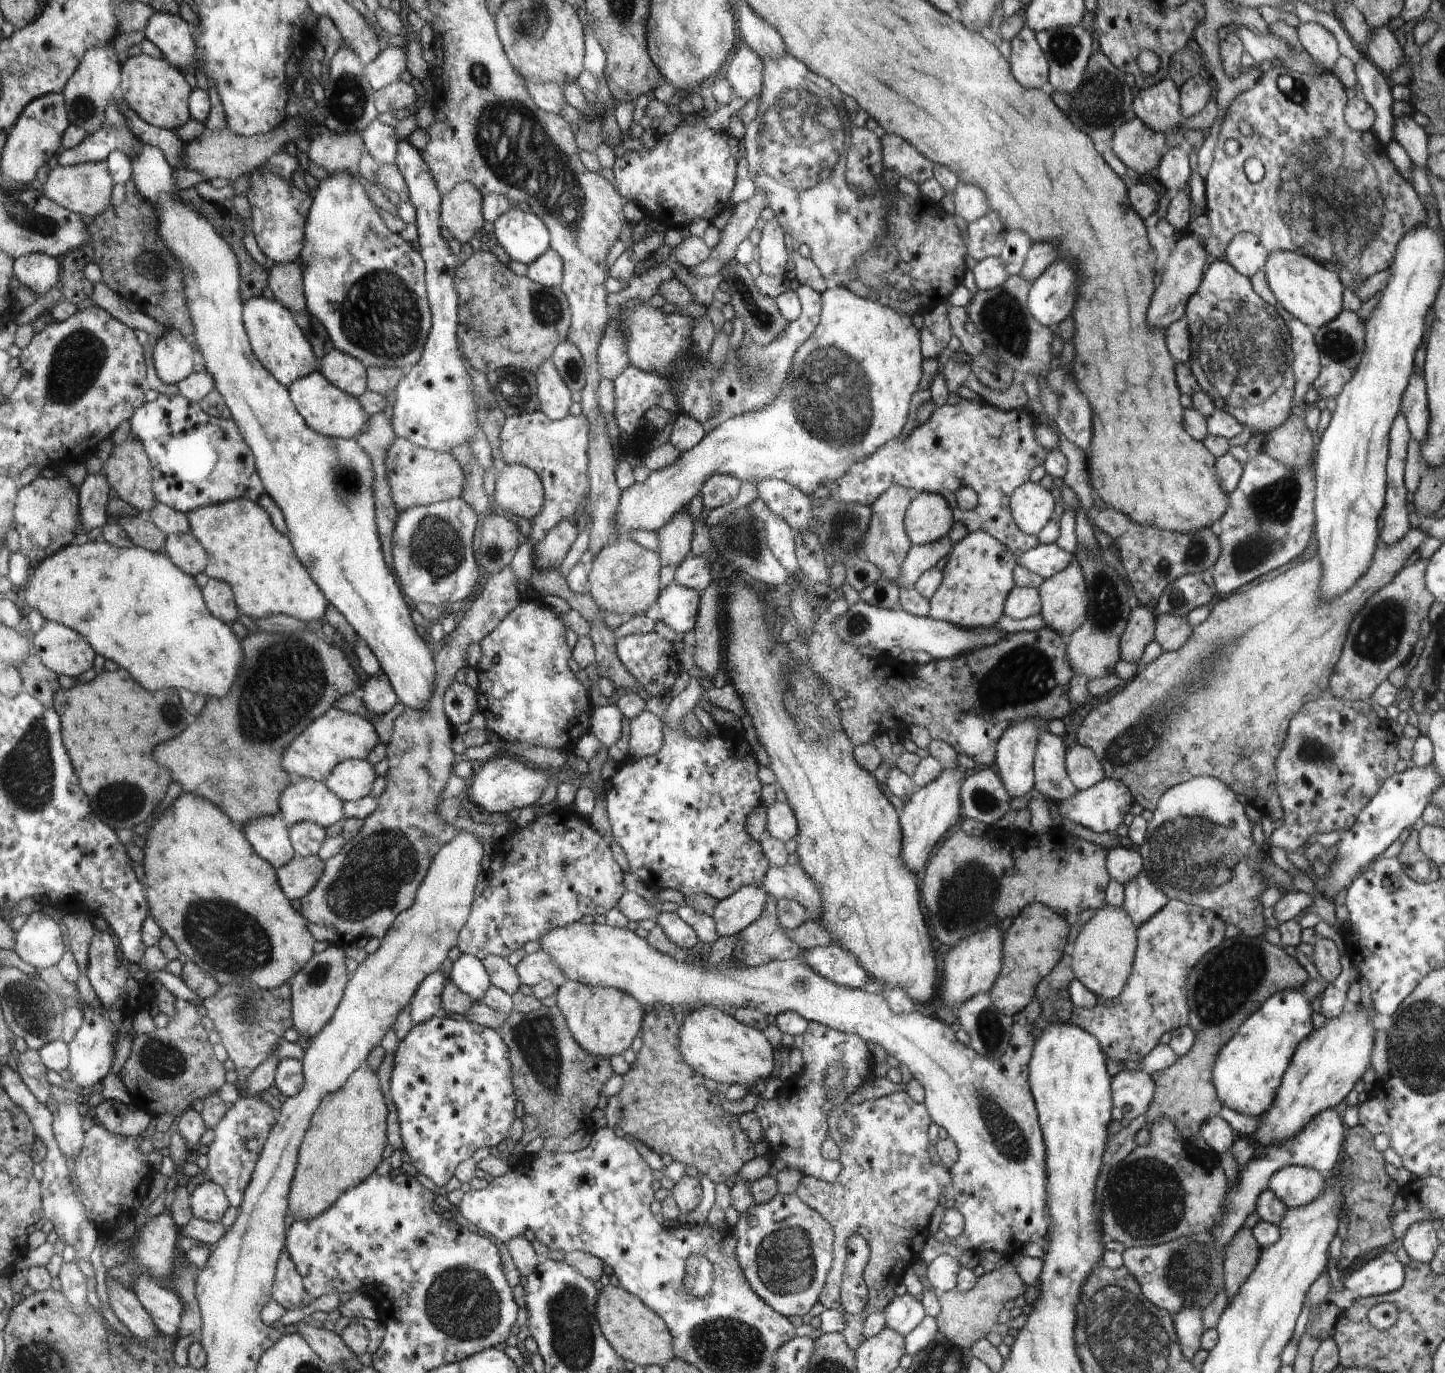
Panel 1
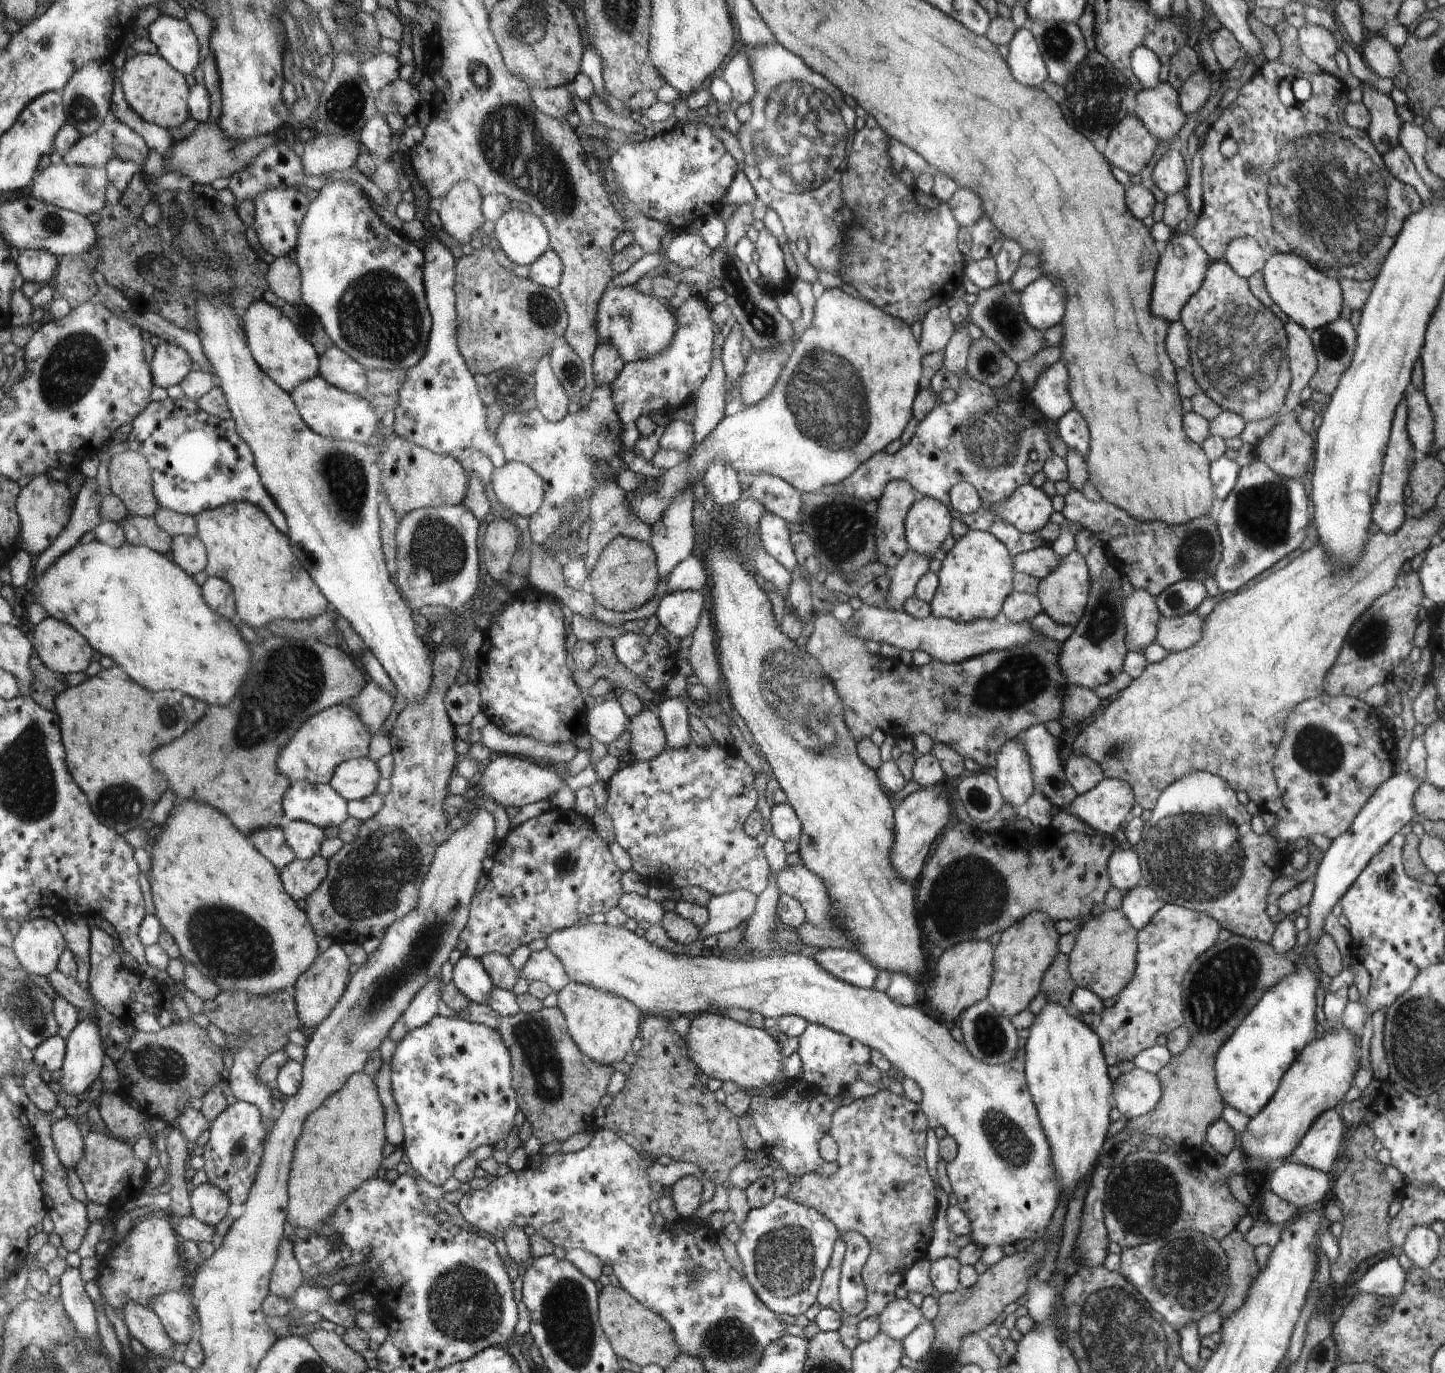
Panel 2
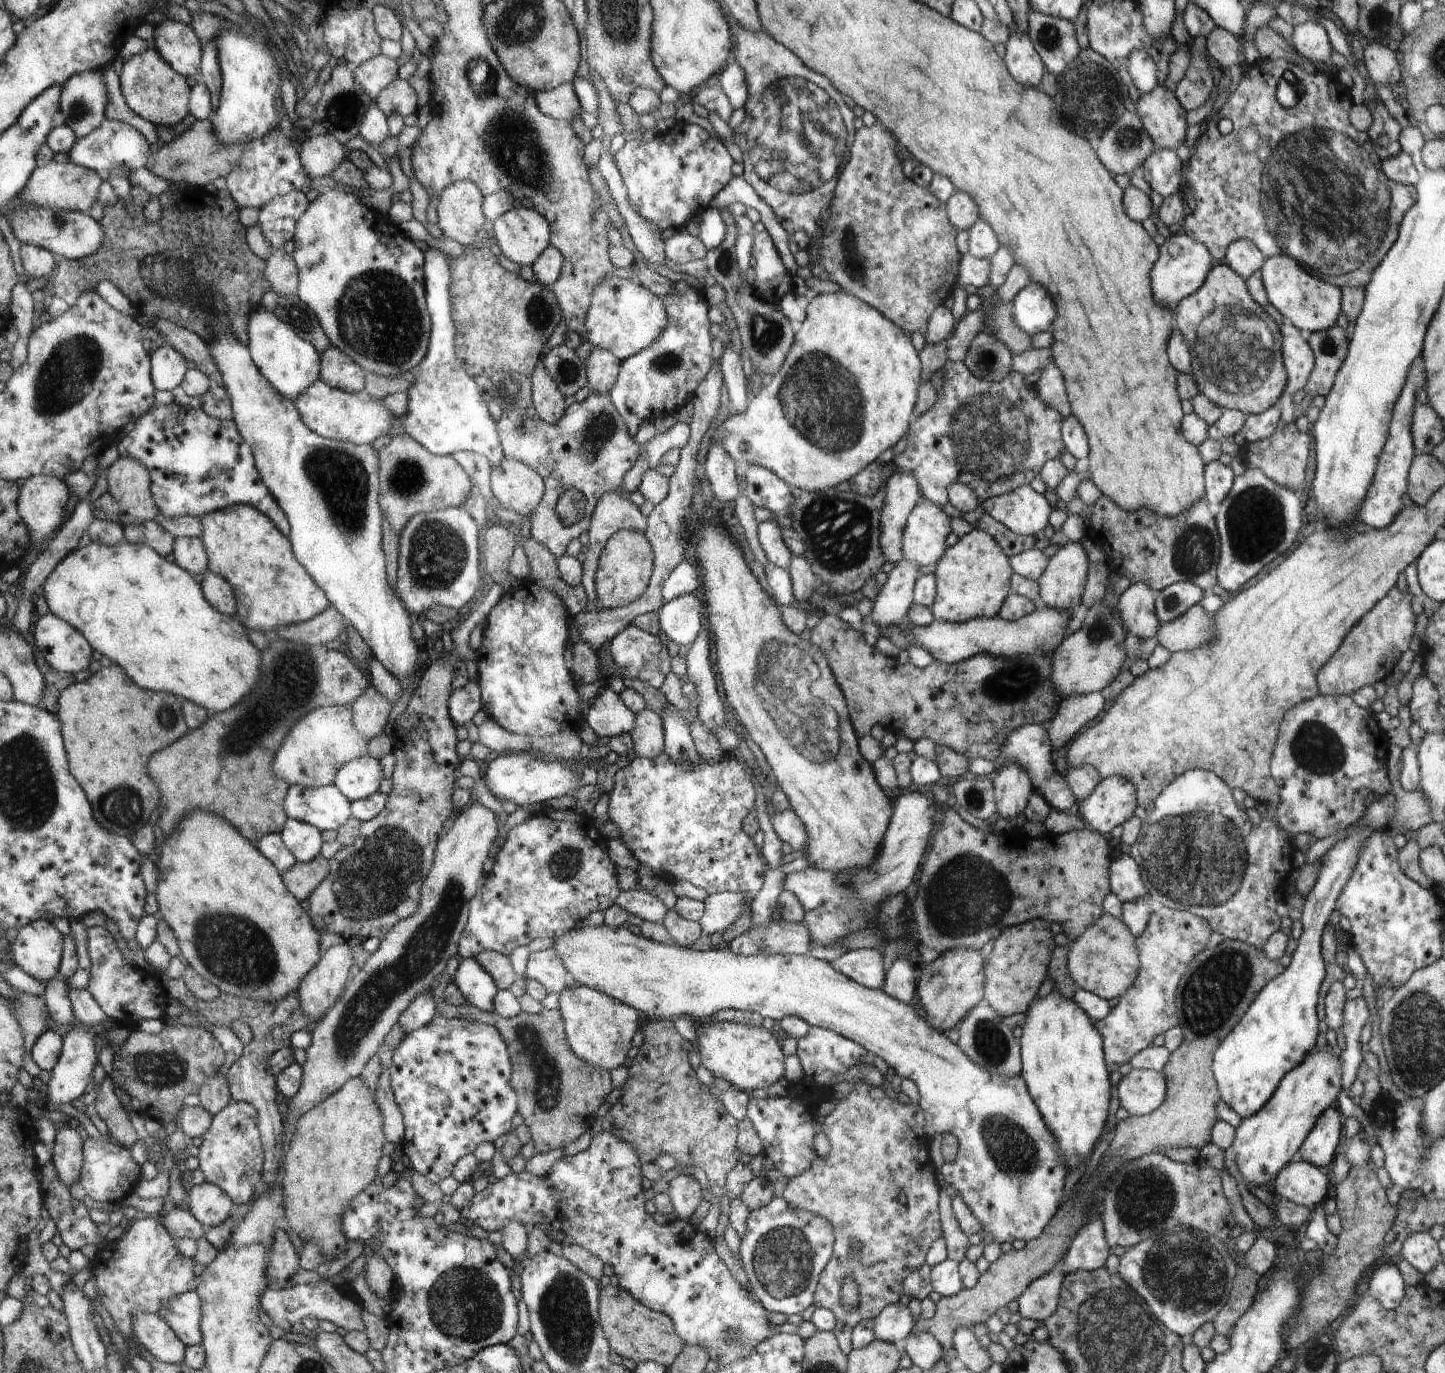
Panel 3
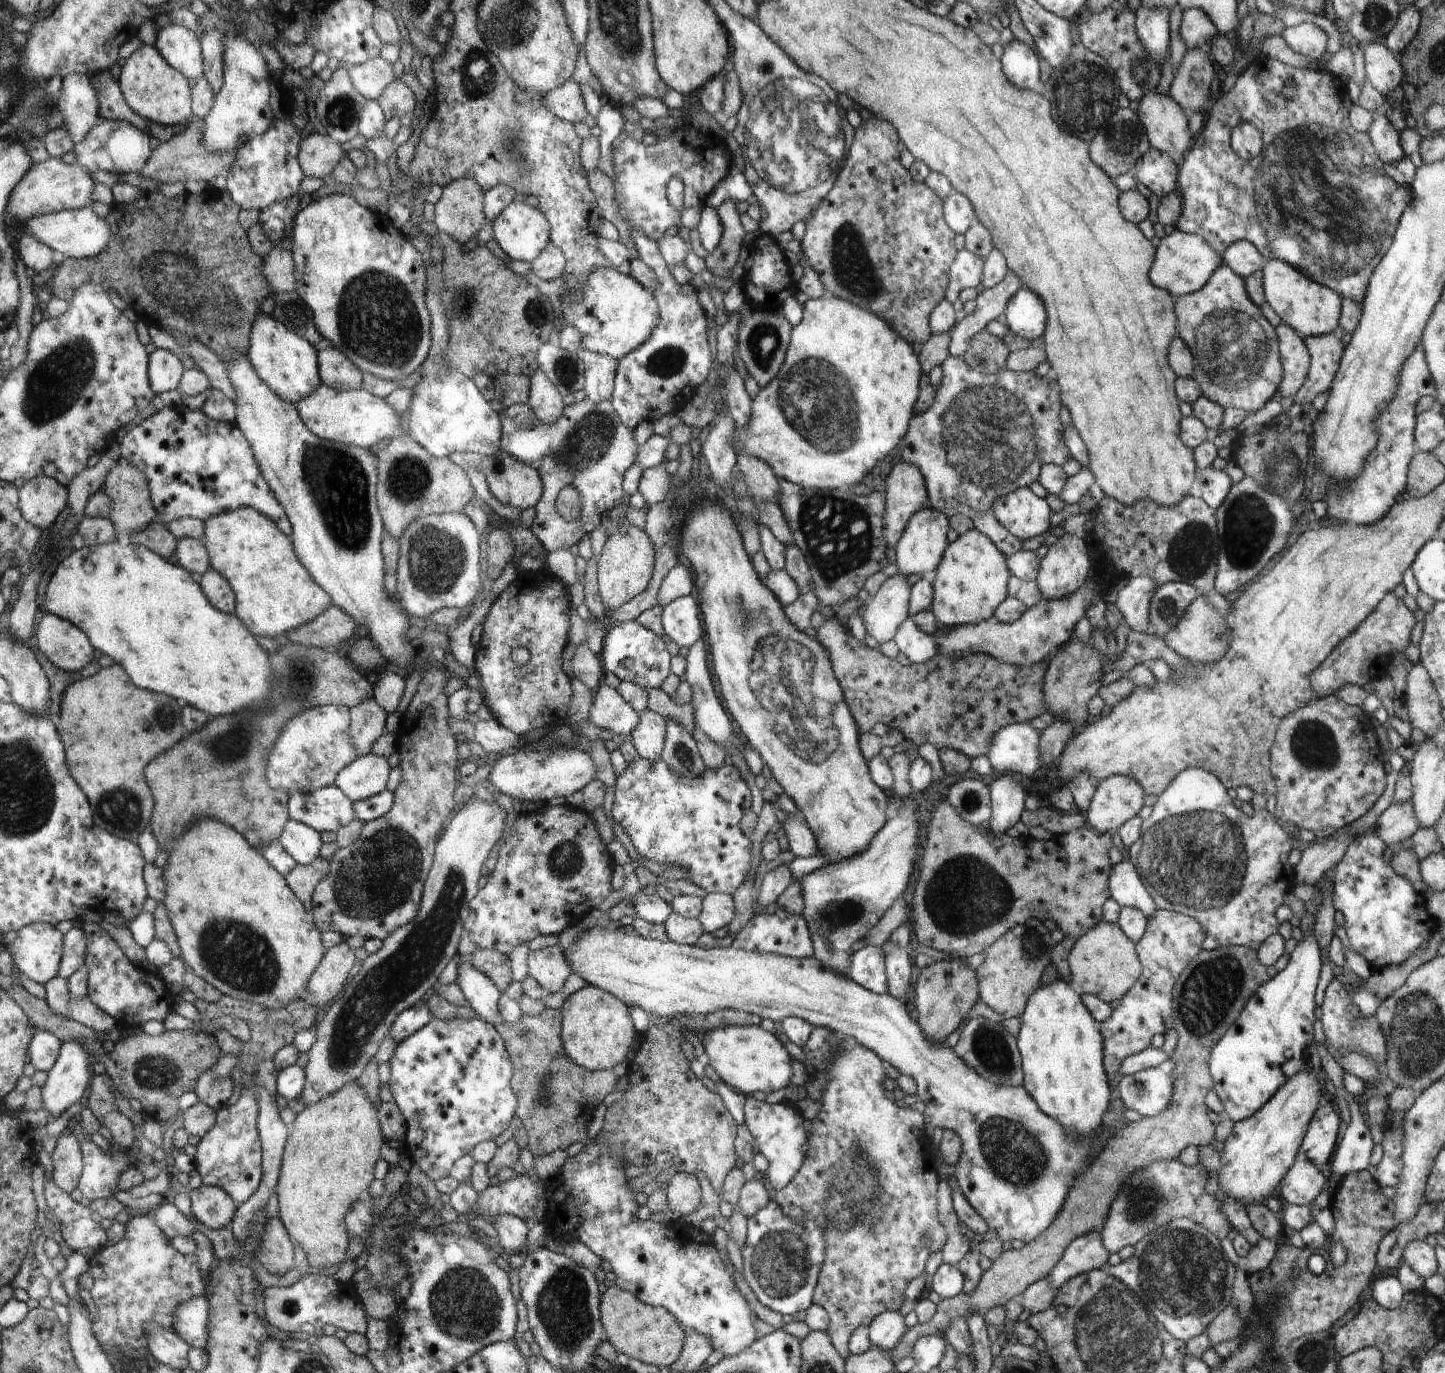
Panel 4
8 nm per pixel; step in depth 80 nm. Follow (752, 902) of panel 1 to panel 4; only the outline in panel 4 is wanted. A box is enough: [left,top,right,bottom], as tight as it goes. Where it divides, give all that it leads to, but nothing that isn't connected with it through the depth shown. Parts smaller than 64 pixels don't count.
[700,893,734,933]

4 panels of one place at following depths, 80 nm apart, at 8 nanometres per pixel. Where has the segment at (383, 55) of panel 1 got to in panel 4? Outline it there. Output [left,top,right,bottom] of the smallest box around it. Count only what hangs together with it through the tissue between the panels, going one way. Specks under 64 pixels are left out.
[347,57,395,100]

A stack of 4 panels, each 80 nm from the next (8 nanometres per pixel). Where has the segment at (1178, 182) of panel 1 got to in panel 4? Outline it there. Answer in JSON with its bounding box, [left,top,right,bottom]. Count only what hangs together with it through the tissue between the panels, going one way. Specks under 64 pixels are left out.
[1132,149,1179,197]

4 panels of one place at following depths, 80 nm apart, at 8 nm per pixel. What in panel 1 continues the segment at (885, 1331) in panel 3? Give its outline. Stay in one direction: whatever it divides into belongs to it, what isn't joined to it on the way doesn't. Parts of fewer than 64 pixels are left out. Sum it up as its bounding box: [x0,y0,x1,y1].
[883,1293,926,1336]

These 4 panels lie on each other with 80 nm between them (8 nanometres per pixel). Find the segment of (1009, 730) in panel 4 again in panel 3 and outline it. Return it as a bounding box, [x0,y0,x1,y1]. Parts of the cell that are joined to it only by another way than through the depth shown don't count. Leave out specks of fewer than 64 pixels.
[997,724,1078,813]

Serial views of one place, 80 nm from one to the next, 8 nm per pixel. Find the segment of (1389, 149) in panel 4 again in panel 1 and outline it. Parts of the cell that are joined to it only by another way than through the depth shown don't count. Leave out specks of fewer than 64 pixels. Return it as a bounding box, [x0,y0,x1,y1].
[1355,55,1396,145]

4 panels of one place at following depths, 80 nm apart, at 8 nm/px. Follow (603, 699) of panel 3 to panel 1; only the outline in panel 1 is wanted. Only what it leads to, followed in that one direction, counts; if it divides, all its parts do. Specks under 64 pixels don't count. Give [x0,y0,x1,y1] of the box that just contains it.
[590,703,625,748]

